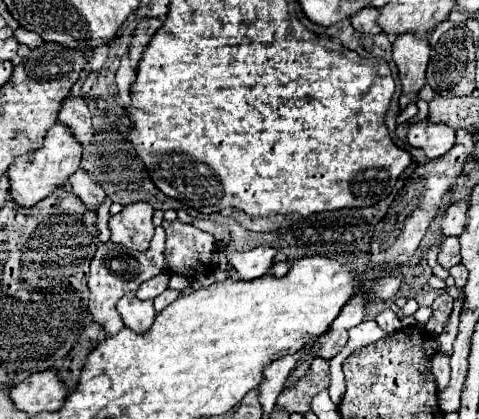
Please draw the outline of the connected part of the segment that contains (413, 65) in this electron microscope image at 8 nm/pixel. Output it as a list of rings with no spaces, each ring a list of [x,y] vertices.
[[[405,32],[393,42],[393,62],[399,68],[399,78],[403,84],[403,94],[399,106],[405,108],[409,102],[417,100],[417,92],[425,84],[425,70],[431,56],[429,36],[415,36]]]

